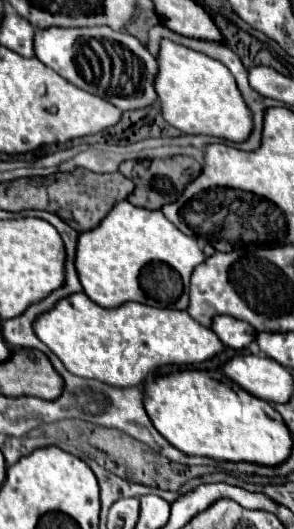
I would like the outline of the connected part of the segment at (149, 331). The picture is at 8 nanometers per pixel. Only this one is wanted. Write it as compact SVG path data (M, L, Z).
M72 293L60 299L48 313L38 315L34 321L34 333L42 343L48 345L48 349L64 363L70 373L82 375L86 379L98 379L114 387L142 385L146 377L152 375L160 365L202 363L224 349L216 333L204 325L198 325L198 321L194 321L186 311L148 307L142 303L122 303L120 307L106 309L90 301L84 293Z

